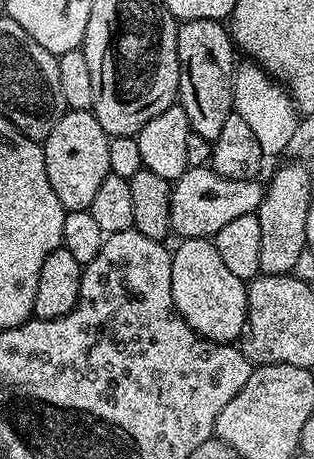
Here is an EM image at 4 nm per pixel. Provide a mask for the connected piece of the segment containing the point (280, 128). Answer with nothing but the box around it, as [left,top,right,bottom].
[231,62,297,156]

